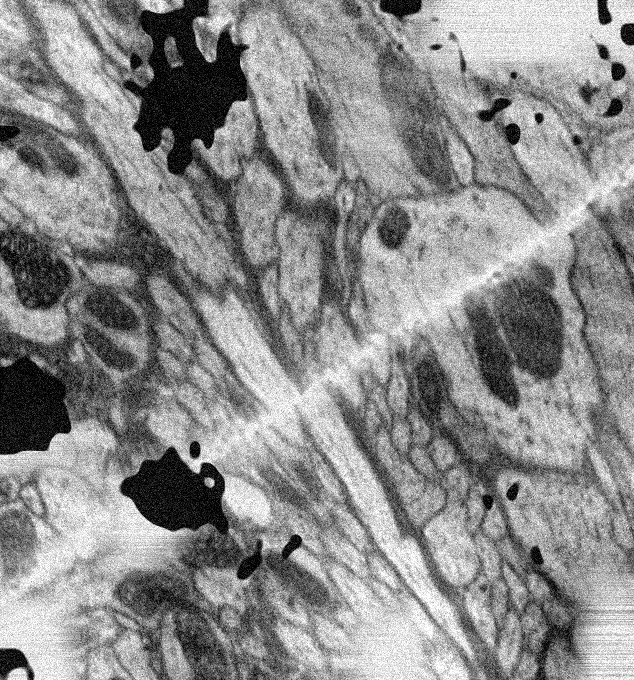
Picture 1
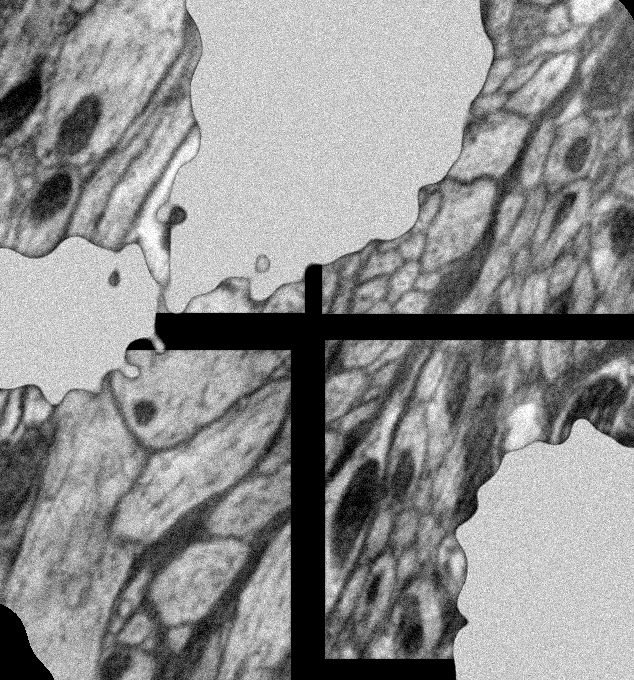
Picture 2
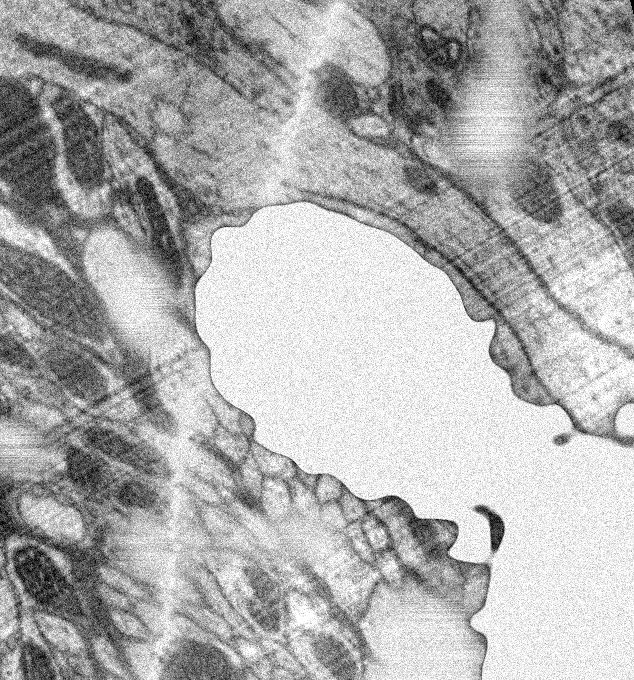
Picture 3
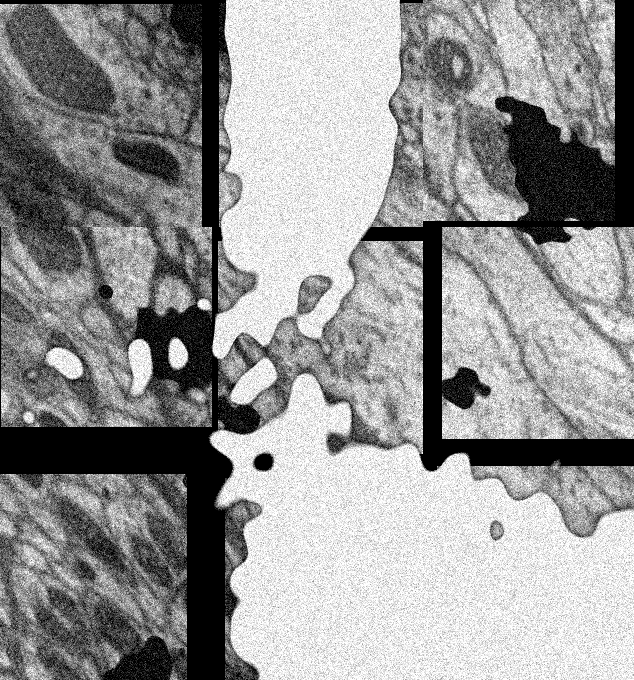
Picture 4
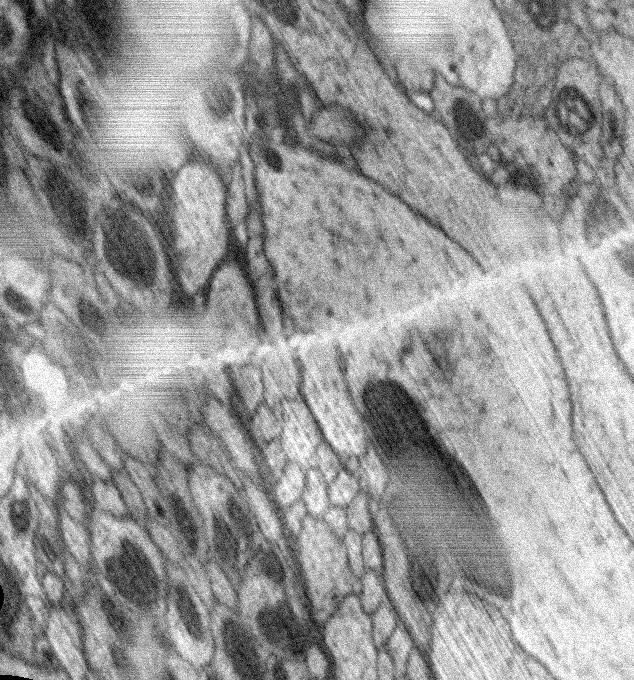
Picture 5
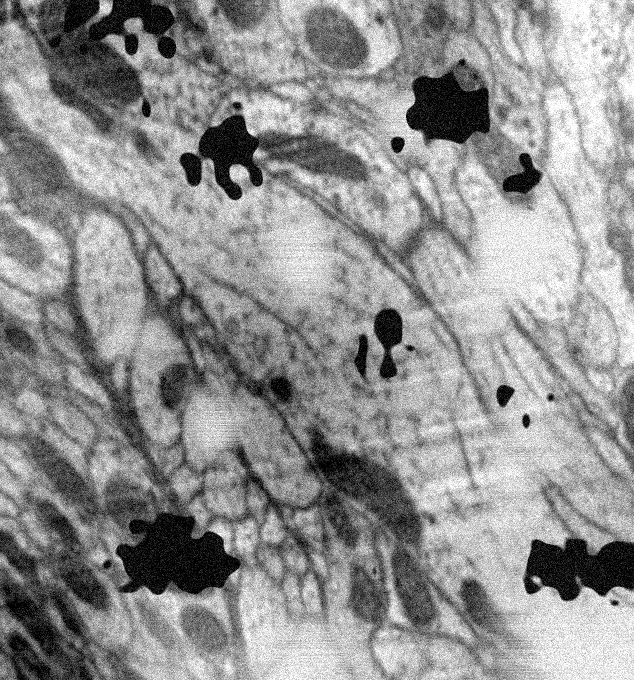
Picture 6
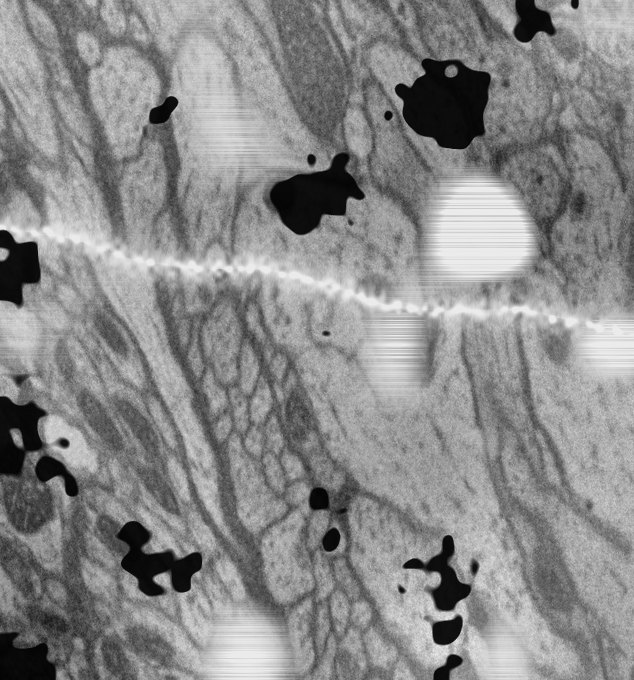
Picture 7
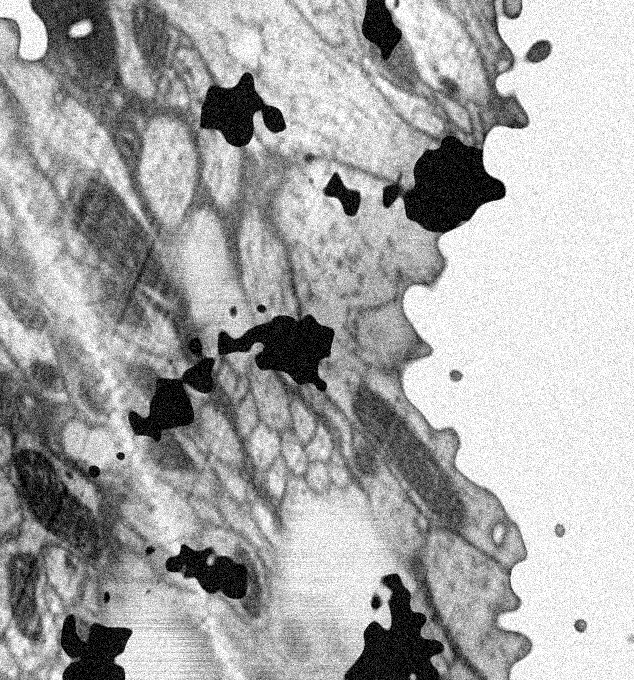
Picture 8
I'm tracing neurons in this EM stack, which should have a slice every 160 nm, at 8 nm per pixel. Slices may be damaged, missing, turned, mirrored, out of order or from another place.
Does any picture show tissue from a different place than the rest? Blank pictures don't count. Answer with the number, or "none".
none

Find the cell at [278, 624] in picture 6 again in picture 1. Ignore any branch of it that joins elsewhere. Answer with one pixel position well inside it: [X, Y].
[419, 498]

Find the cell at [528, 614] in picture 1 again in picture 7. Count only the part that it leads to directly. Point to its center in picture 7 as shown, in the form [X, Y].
[353, 669]

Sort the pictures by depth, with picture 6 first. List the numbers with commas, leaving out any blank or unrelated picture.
6, 4, 5, 3, 8, 2, 7, 1

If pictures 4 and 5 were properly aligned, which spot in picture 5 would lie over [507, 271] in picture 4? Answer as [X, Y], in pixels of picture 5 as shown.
[562, 316]

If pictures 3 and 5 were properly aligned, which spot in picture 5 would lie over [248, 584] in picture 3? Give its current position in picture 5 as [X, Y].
[242, 544]

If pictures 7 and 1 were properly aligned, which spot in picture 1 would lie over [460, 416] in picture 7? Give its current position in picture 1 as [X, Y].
[592, 390]

